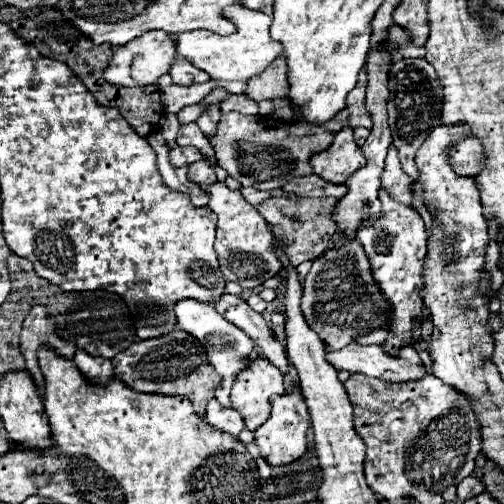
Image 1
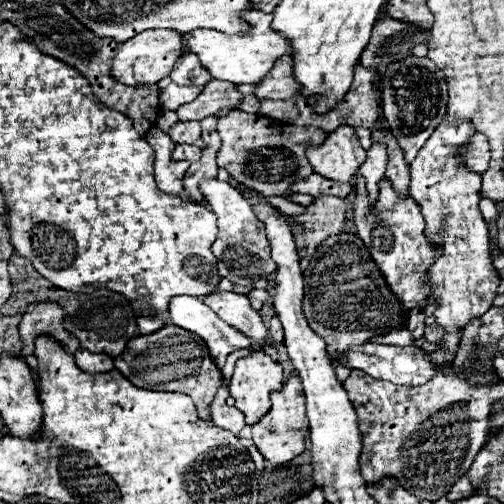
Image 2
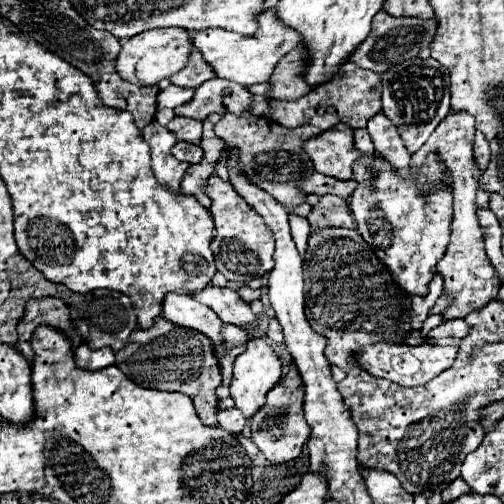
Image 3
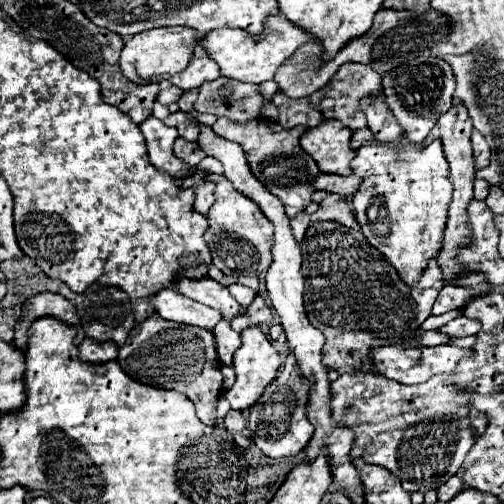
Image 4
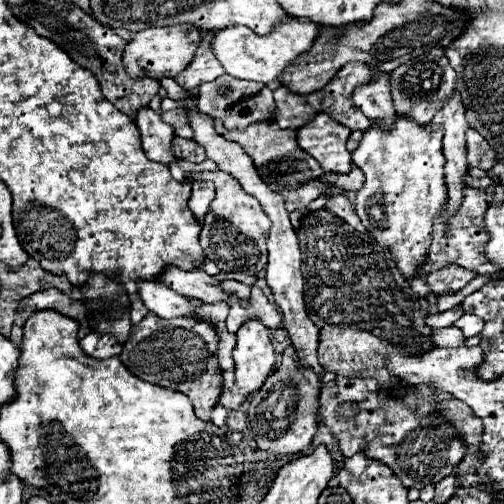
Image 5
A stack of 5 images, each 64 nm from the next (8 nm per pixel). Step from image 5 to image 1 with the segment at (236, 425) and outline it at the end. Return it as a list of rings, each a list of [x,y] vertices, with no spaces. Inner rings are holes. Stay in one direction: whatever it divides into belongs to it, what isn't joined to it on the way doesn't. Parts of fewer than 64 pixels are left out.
[[[216,400],[208,402],[204,418],[206,418],[208,426],[212,426],[216,430],[222,430],[222,432],[228,432],[232,436],[238,436],[240,430],[244,430],[242,416],[232,408],[222,408]]]

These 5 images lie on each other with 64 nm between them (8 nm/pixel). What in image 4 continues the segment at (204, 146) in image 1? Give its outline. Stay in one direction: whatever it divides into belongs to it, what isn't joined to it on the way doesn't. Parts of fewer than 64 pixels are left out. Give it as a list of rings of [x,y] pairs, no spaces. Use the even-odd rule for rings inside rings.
[[[174,112],[174,114],[170,114],[166,118],[166,124],[168,126],[176,126],[180,138],[184,138],[188,142],[196,142],[196,136],[200,134],[198,120],[192,114],[188,114],[188,112]]]

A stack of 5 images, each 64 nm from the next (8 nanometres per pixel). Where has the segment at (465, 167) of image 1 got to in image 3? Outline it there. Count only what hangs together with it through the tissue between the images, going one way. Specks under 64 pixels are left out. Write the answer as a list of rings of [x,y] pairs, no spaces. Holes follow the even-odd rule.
[[[476,132],[476,142],[474,142],[474,162],[480,170],[484,170],[490,162],[490,148],[488,148],[488,140],[484,138],[482,132]]]

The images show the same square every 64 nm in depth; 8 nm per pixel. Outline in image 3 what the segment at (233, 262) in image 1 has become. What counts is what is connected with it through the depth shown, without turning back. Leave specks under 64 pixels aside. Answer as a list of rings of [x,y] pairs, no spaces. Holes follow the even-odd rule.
[[[218,176],[208,178],[208,198],[212,200],[210,212],[216,224],[216,238],[210,248],[216,256],[216,268],[230,282],[248,284],[254,278],[260,278],[272,270],[274,258],[274,240],[272,232],[268,232],[264,220],[246,204],[246,200],[232,188],[230,182],[220,180]]]

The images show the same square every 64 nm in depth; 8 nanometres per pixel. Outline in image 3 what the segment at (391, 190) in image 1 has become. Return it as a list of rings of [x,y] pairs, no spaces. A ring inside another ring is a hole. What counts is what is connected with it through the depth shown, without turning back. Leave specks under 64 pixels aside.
[[[380,112],[368,120],[366,130],[368,130],[368,134],[376,146],[376,152],[380,152],[394,166],[394,170],[398,170],[398,174],[402,178],[408,178],[408,174],[410,174],[410,152],[404,148],[396,126],[392,126],[392,122]]]

